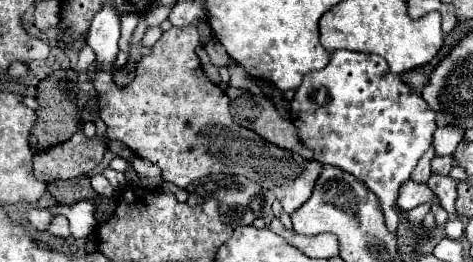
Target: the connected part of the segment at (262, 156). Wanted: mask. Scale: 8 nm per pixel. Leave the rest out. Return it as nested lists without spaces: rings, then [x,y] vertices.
[[[188,25],[186,29],[168,29],[162,33],[162,37],[154,43],[152,53],[140,59],[136,67],[136,77],[124,89],[106,91],[106,95],[102,95],[100,119],[108,127],[108,137],[122,141],[138,157],[144,157],[154,165],[158,165],[162,169],[162,177],[174,183],[176,187],[186,189],[188,183],[210,173],[244,175],[274,191],[278,201],[288,213],[296,211],[312,195],[314,181],[322,171],[322,163],[306,161],[292,151],[280,149],[264,141],[254,131],[236,125],[230,115],[228,95],[206,77],[200,59],[196,55],[196,47],[198,47],[198,29],[194,25]]]

